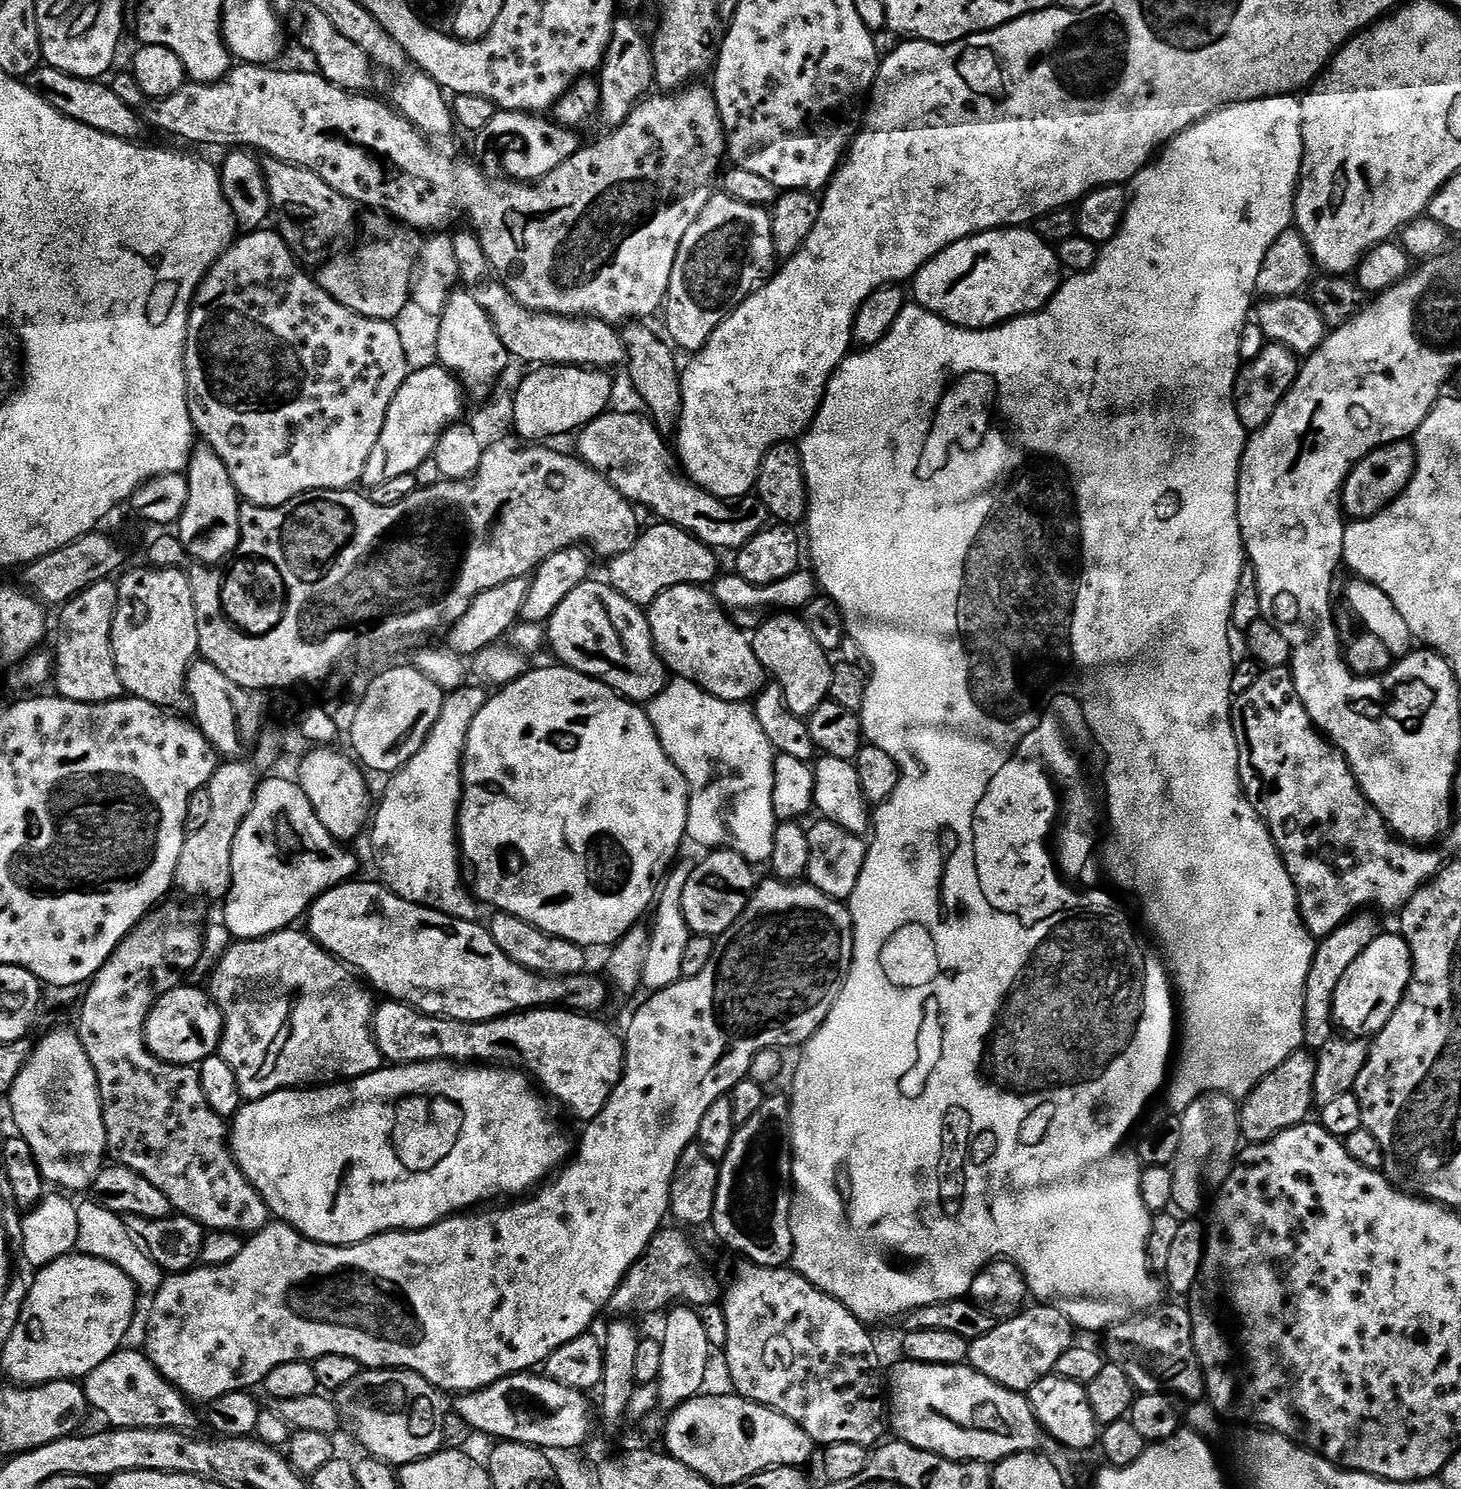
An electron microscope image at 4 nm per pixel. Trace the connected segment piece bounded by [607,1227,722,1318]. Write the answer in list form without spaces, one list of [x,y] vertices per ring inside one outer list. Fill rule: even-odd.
[[[675,1227],[656,1232],[644,1255],[630,1269],[624,1281],[614,1290],[607,1306],[616,1318],[632,1318],[635,1312],[667,1313],[673,1306],[691,1306],[699,1310],[715,1305],[722,1296],[722,1283],[700,1252]]]

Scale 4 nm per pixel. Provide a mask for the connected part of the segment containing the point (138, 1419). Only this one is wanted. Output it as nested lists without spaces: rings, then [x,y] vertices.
[[[129,1346],[121,1347],[119,1352],[115,1352],[114,1354],[110,1354],[110,1358],[106,1358],[106,1362],[102,1362],[102,1366],[98,1366],[92,1373],[88,1376],[84,1377],[82,1381],[82,1387],[84,1390],[84,1397],[88,1399],[88,1407],[91,1409],[93,1413],[97,1412],[98,1415],[101,1416],[102,1419],[105,1420],[105,1425],[114,1427],[114,1428],[176,1428],[179,1432],[188,1432],[189,1430],[195,1429],[192,1428],[196,1424],[198,1424],[198,1416],[192,1413],[193,1405],[189,1403],[189,1401],[185,1398],[185,1396],[180,1393],[180,1391],[174,1387],[170,1381],[164,1378],[164,1375],[154,1367],[147,1358],[147,1355],[143,1351],[137,1350],[135,1352],[134,1349],[128,1348]]]

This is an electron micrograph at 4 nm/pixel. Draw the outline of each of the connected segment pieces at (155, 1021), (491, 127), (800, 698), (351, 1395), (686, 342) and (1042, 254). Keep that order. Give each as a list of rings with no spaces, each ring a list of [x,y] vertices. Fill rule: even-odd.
[[[177,986],[164,992],[148,1011],[142,1029],[142,1040],[151,1055],[166,1064],[196,1066],[213,1055],[220,1047],[220,1033],[224,1031],[224,1015],[211,997],[200,988]]]
[[[497,110],[490,118],[486,130],[475,133],[474,140],[480,148],[489,148],[496,155],[505,177],[513,182],[535,182],[546,174],[558,170],[566,158],[570,158],[582,147],[577,133],[553,122],[540,114],[531,112],[506,112]]]
[[[796,614],[769,616],[751,637],[752,649],[765,673],[774,679],[775,687],[784,695],[786,706],[794,715],[807,718],[819,704],[829,699],[828,691],[834,671],[829,653],[814,642],[810,630],[806,630],[803,619]]]
[[[362,1370],[354,1378],[354,1382],[346,1382],[346,1386],[335,1389],[334,1403],[336,1405],[337,1412],[340,1413],[340,1419],[346,1425],[350,1431],[356,1435],[356,1440],[365,1448],[364,1452],[369,1457],[375,1457],[379,1461],[383,1461],[385,1464],[391,1466],[403,1466],[405,1464],[412,1464],[416,1460],[421,1460],[427,1456],[434,1455],[435,1452],[441,1451],[442,1445],[440,1444],[444,1440],[444,1436],[440,1433],[440,1416],[436,1413],[436,1404],[432,1401],[432,1395],[434,1395],[434,1389],[432,1385],[428,1384],[417,1372],[410,1372],[407,1370]]]
[[[727,194],[713,195],[712,201],[704,207],[702,214],[698,214],[694,226],[690,226],[690,230],[686,230],[686,234],[678,246],[674,266],[670,270],[668,298],[662,309],[664,324],[670,336],[668,337],[669,341],[677,349],[682,348],[688,351],[688,354],[699,352],[716,327],[746,297],[756,291],[758,285],[765,279],[766,273],[773,267],[772,260],[776,259],[777,255],[772,241],[772,218],[769,209],[750,206]]]
[[[1017,226],[980,232],[977,236],[967,236],[962,242],[954,242],[954,246],[942,250],[942,254],[922,266],[910,287],[916,291],[915,303],[950,322],[955,328],[995,328],[998,324],[1045,308],[1061,283],[1062,269],[1055,247],[1046,243],[1036,231]]]

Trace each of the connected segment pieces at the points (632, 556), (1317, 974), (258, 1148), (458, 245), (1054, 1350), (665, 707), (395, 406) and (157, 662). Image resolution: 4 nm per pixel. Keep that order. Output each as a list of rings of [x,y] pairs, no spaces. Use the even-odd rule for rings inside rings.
[[[653,523],[653,528],[645,527],[636,537],[634,546],[622,554],[611,557],[607,561],[607,583],[630,602],[647,606],[666,590],[683,584],[699,584],[708,586],[718,575],[716,569],[717,553],[698,538],[694,538],[686,530],[673,524]]]
[[[1362,912],[1352,917],[1338,930],[1332,931],[1329,936],[1323,937],[1317,943],[1306,978],[1306,990],[1303,994],[1303,1040],[1309,1051],[1319,1051],[1326,1042],[1332,1039],[1334,1035],[1332,1018],[1334,992],[1342,980],[1342,975],[1346,974],[1346,970],[1350,968],[1350,963],[1354,962],[1354,959],[1370,946],[1376,935],[1379,935],[1380,928],[1366,913]]]
[[[445,1059],[431,1060],[421,1064],[397,1064],[395,1066],[382,1066],[376,1072],[371,1072],[365,1076],[357,1076],[355,1080],[346,1080],[335,1084],[326,1084],[323,1086],[309,1086],[306,1088],[286,1088],[282,1092],[275,1092],[269,1096],[264,1096],[260,1100],[247,1101],[241,1107],[240,1111],[230,1120],[230,1155],[245,1179],[252,1184],[264,1200],[269,1213],[277,1221],[289,1224],[294,1231],[300,1233],[307,1240],[313,1240],[319,1244],[365,1244],[370,1238],[379,1236],[381,1232],[416,1232],[419,1228],[429,1228],[434,1226],[438,1221],[444,1220],[448,1216],[455,1216],[462,1212],[475,1209],[485,1202],[496,1202],[499,1196],[508,1196],[504,1198],[520,1198],[525,1194],[531,1193],[541,1182],[547,1181],[550,1174],[555,1173],[569,1159],[570,1144],[568,1140],[560,1133],[560,1128],[556,1125],[556,1120],[548,1116],[548,1108],[544,1105],[545,1097],[530,1083],[529,1077],[520,1070],[509,1070],[503,1066],[465,1066],[460,1062],[449,1062]]]
[[[465,230],[451,237],[454,258],[458,262],[463,287],[486,310],[502,346],[511,359],[528,362],[530,366],[562,365],[564,367],[591,367],[608,370],[625,361],[624,341],[619,331],[604,320],[555,316],[549,312],[532,312],[521,308],[519,302],[506,290],[500,277],[488,265],[486,254],[475,232]]]
[[[1025,1307],[1009,1320],[993,1323],[992,1329],[982,1334],[982,1338],[971,1341],[966,1361],[968,1367],[998,1386],[1021,1394],[1027,1393],[1043,1376],[1053,1375],[1058,1358],[1062,1358],[1067,1348],[1073,1347],[1074,1329],[1057,1308],[1035,1307]]]
[[[679,678],[669,679],[653,700],[649,700],[646,705],[646,711],[650,722],[654,726],[654,730],[658,734],[658,738],[662,742],[662,750],[666,750],[666,754],[670,758],[670,762],[674,766],[678,766],[678,770],[682,774],[682,778],[688,783],[688,830],[686,833],[689,841],[693,840],[696,844],[701,844],[704,850],[731,850],[737,852],[741,858],[747,860],[749,865],[761,866],[767,865],[770,854],[774,850],[774,834],[776,833],[777,818],[771,806],[771,791],[774,784],[775,760],[778,755],[773,748],[770,738],[766,738],[762,726],[758,726],[758,718],[755,711],[747,703],[735,704],[734,702],[726,702],[722,698],[714,698],[708,692],[702,691],[698,685],[689,680]]]
[[[435,367],[409,371],[406,382],[398,394],[394,394],[382,434],[378,434],[378,443],[370,453],[370,462],[366,462],[362,481],[365,489],[371,490],[402,474],[416,473],[424,460],[433,459],[441,434],[463,417],[460,415],[464,412],[466,393],[460,387],[460,381],[447,368]]]
[[[143,567],[136,568],[133,572],[125,571],[116,585],[118,602],[112,623],[114,666],[128,696],[137,696],[139,700],[145,700],[165,710],[180,710],[176,708],[183,704],[185,707],[189,703],[188,667],[194,663],[200,651],[194,594],[190,590],[187,571],[180,568]]]

